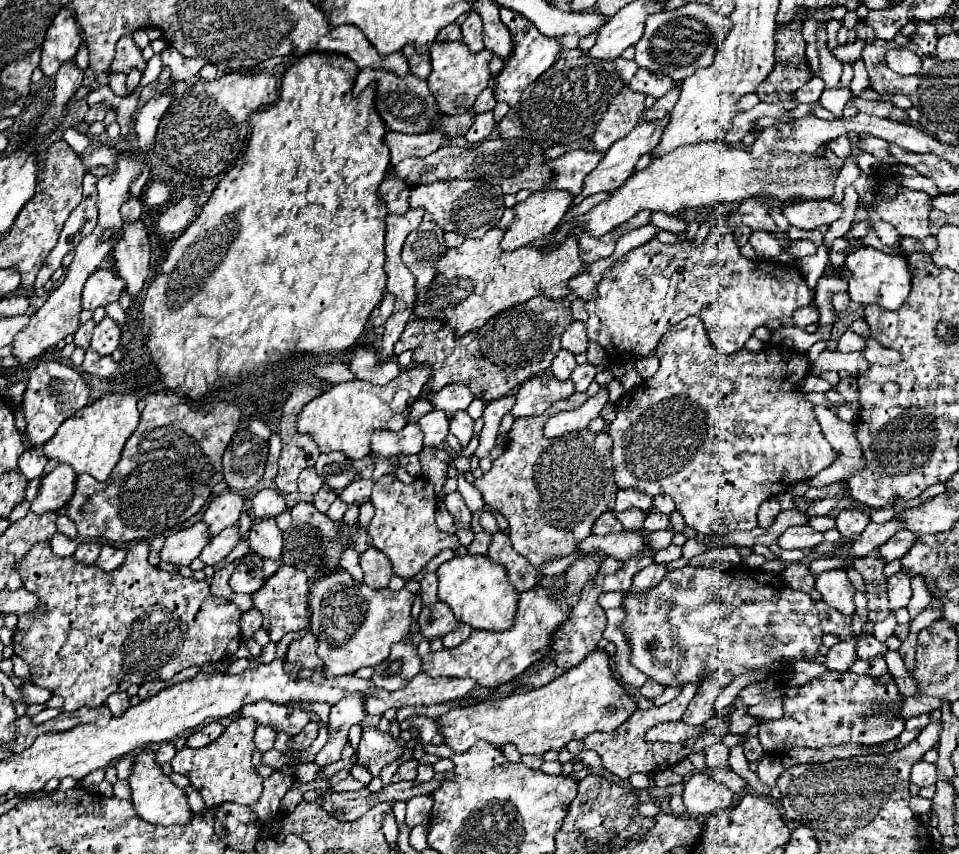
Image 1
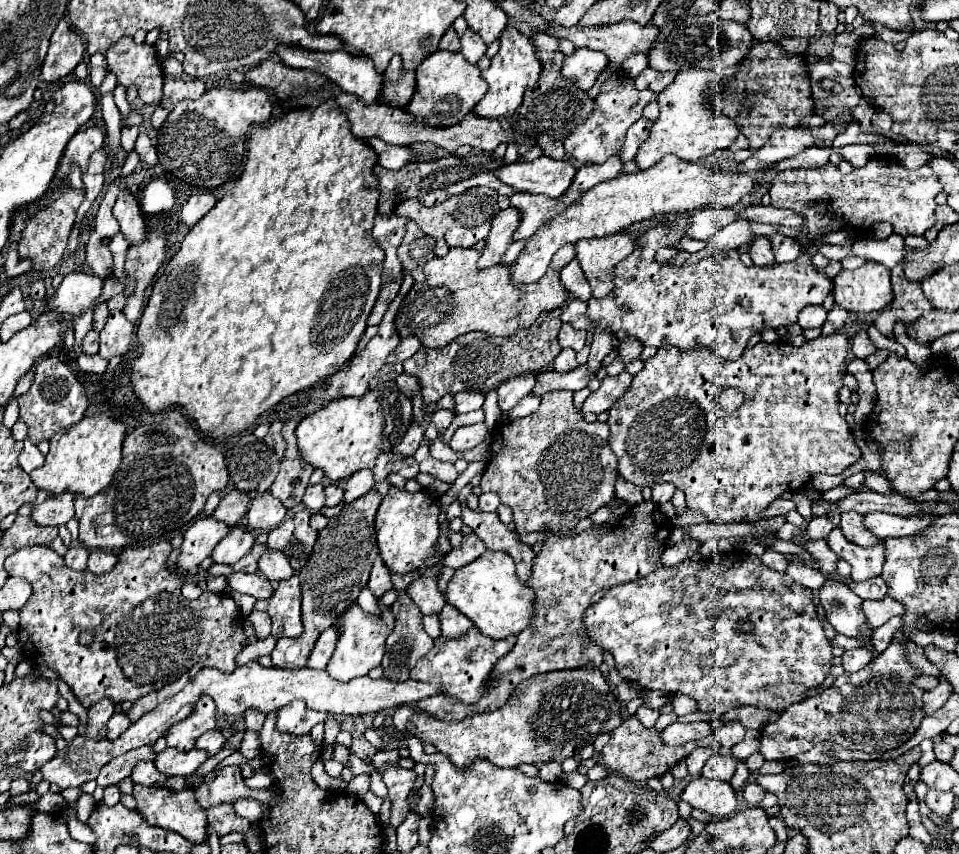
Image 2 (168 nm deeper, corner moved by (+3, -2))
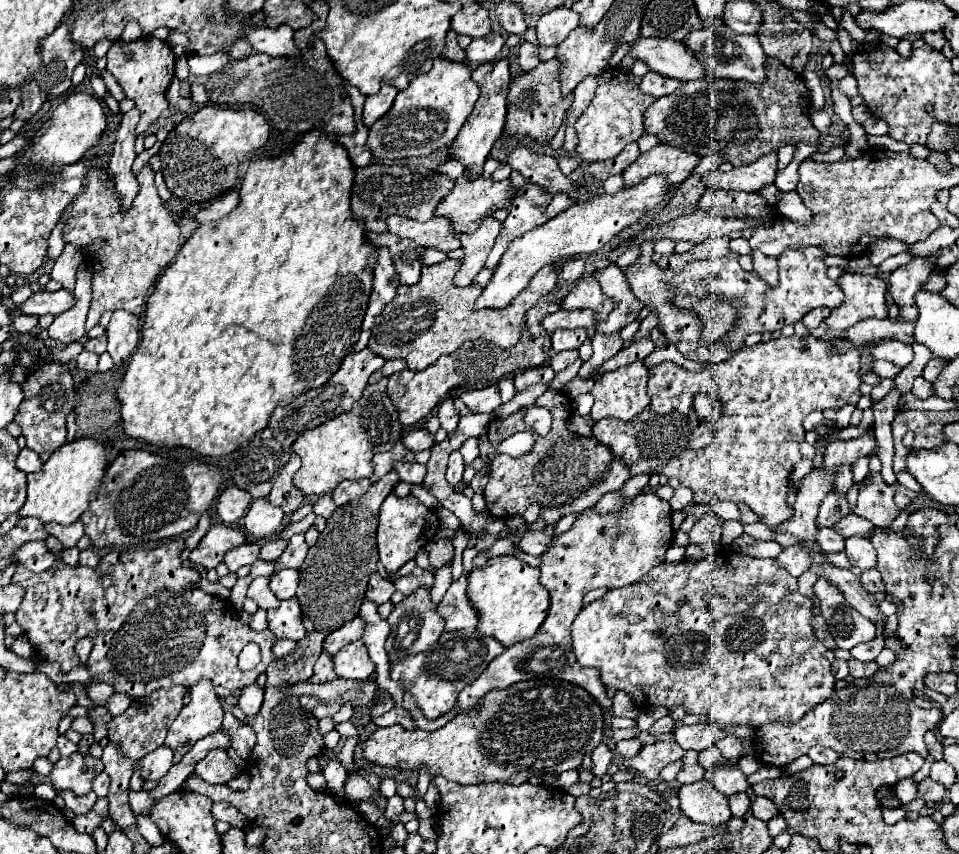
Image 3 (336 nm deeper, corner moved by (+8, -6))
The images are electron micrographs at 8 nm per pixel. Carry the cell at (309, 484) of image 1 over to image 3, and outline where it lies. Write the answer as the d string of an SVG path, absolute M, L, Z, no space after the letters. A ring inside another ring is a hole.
M324 494L324 496L320 496L314 504L314 514L320 514L320 516L324 516L324 518L328 518L334 510L336 510L336 506L334 506L334 502L332 502L332 496L330 494Z

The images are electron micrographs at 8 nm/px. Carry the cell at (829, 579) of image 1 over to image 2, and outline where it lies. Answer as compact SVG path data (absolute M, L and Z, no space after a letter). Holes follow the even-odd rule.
M827 580L819 590L819 602L825 608L829 624L837 634L857 636L867 622L863 614L863 600L843 582Z

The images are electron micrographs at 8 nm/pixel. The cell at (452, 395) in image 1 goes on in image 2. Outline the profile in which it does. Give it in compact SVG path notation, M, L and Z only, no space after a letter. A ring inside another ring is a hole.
M459 392L455 394L455 412L467 414L471 410L479 410L485 402L485 394L481 392Z

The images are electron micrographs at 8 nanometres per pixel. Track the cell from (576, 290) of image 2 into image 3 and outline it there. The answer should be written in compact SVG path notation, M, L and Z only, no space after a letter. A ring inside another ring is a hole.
M570 258L562 264L562 278L568 284L574 284L584 274L584 262L580 258Z

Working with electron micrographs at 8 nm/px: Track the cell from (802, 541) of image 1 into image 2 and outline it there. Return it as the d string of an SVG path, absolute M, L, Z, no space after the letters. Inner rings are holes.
M815 516L811 522L809 522L809 528L807 528L807 534L809 538L827 538L827 534L835 528L833 522L829 522L829 516Z

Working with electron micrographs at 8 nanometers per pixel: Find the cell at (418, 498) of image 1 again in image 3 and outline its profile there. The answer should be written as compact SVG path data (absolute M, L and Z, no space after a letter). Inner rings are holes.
M388 494L380 508L380 520L378 520L378 554L386 572L396 574L408 560L416 556L420 548L424 548L436 536L438 530L440 530L440 520L436 512L420 504L412 494L408 494L406 498ZM430 524L432 524L432 530L430 530Z

